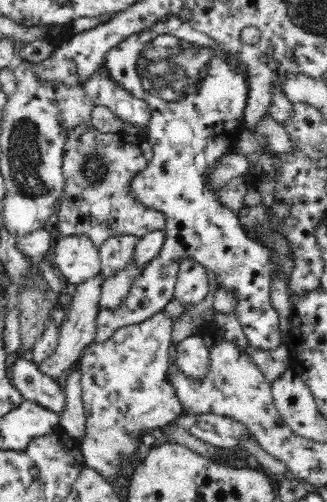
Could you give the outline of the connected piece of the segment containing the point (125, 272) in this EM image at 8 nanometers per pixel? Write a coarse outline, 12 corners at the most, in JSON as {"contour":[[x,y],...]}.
{"contour":[[128,267],[105,280],[100,307],[114,308],[141,275],[143,268]]}

